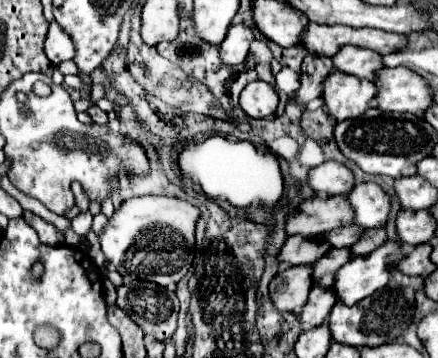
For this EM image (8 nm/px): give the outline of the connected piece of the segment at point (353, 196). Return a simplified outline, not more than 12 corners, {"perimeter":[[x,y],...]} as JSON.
{"perimeter":[[356,184],[346,198],[362,230],[384,226],[390,198],[378,184]]}

